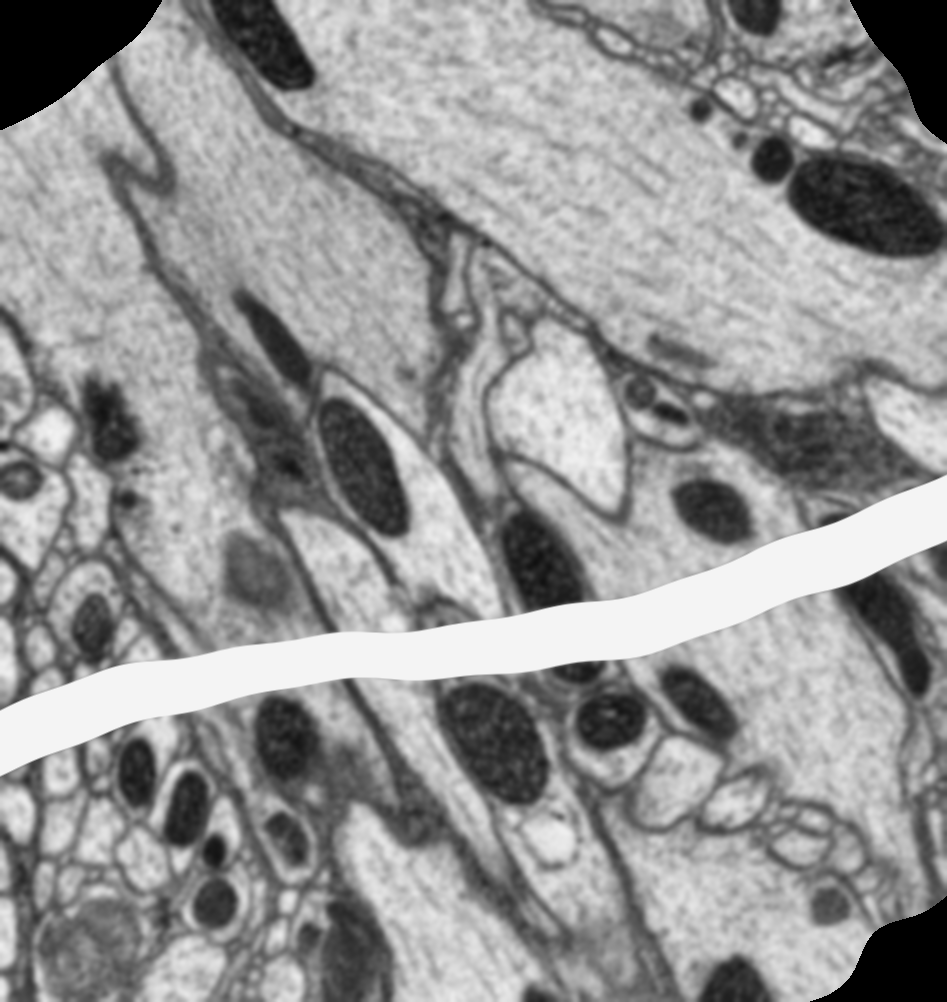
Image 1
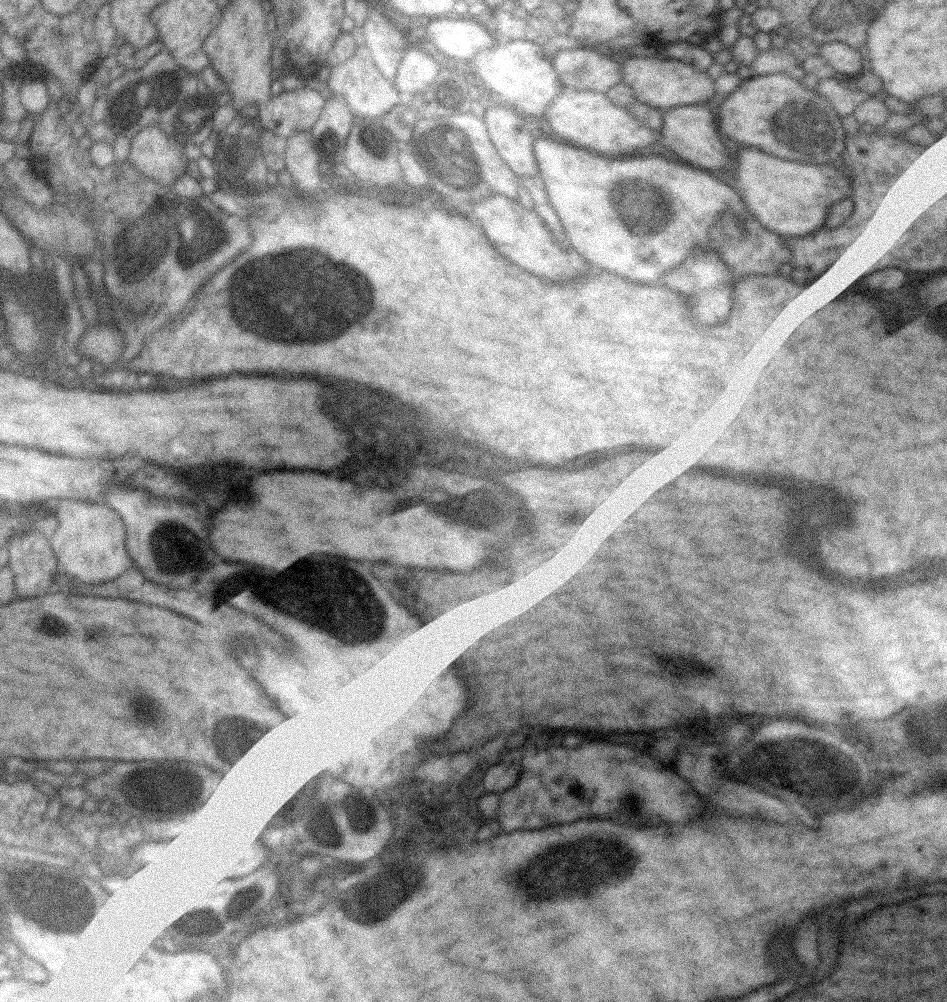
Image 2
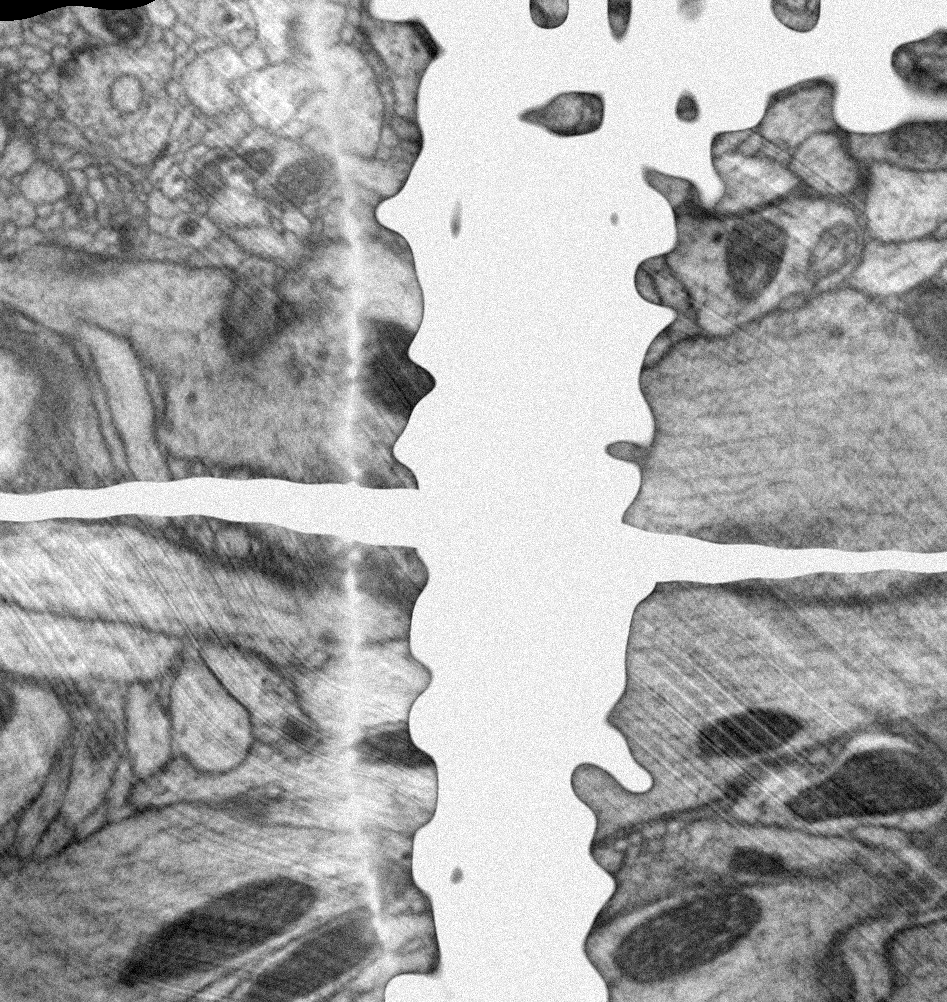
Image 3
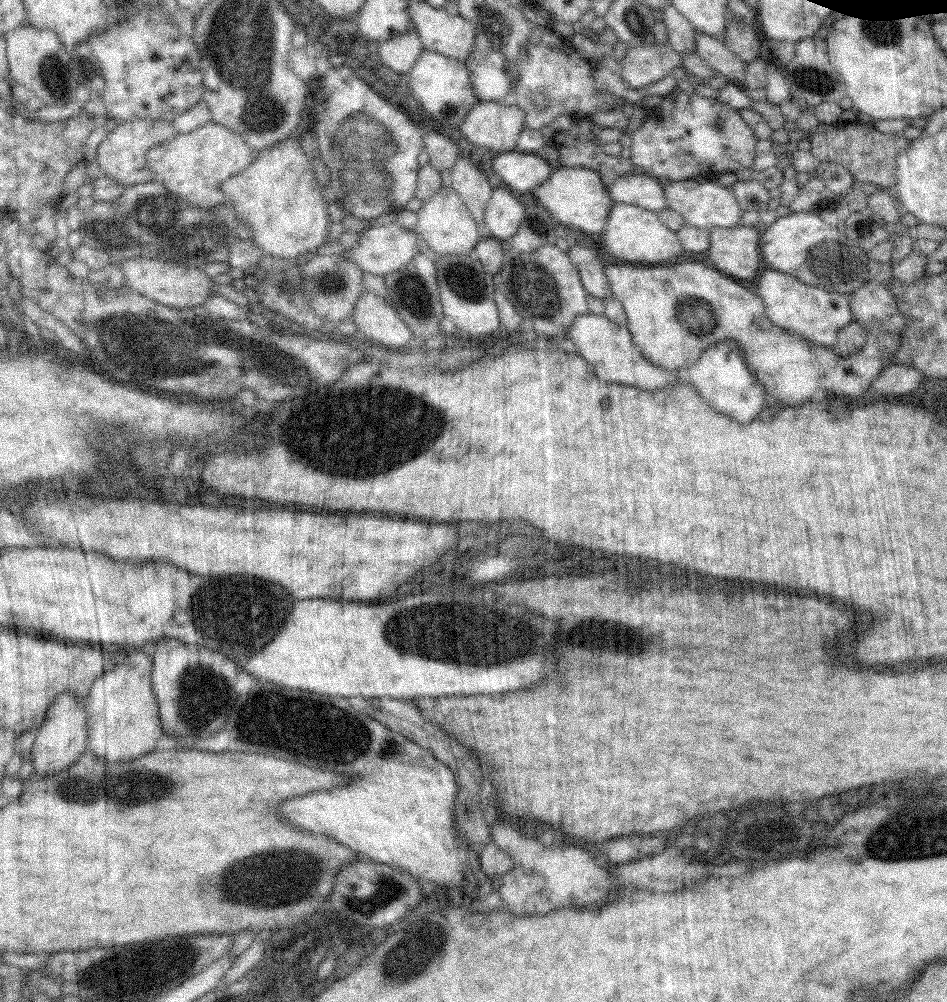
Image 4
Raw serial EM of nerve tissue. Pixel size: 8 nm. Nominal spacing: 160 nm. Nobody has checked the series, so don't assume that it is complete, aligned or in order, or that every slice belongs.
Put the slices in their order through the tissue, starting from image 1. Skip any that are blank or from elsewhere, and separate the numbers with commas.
1, 4, 2, 3

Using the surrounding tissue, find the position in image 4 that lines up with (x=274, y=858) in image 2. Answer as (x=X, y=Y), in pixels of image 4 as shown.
(x=285, y=942)

